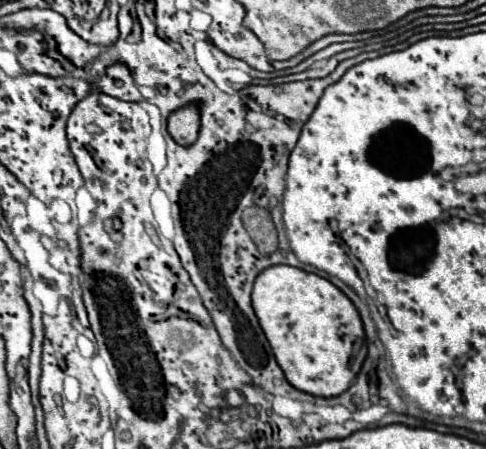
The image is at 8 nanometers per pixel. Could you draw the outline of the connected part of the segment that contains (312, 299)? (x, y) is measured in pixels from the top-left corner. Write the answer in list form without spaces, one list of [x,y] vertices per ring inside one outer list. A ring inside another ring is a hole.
[[[273,265],[259,273],[253,287],[253,309],[287,381],[315,397],[341,395],[353,383],[365,331],[351,299],[325,277],[291,265]]]

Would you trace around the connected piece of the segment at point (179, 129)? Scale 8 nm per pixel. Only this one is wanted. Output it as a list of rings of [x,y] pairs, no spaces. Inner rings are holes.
[[[189,103],[177,111],[173,111],[167,119],[167,129],[169,135],[179,143],[179,145],[191,145],[197,139],[199,133],[199,123],[201,123],[201,111],[199,103]]]

